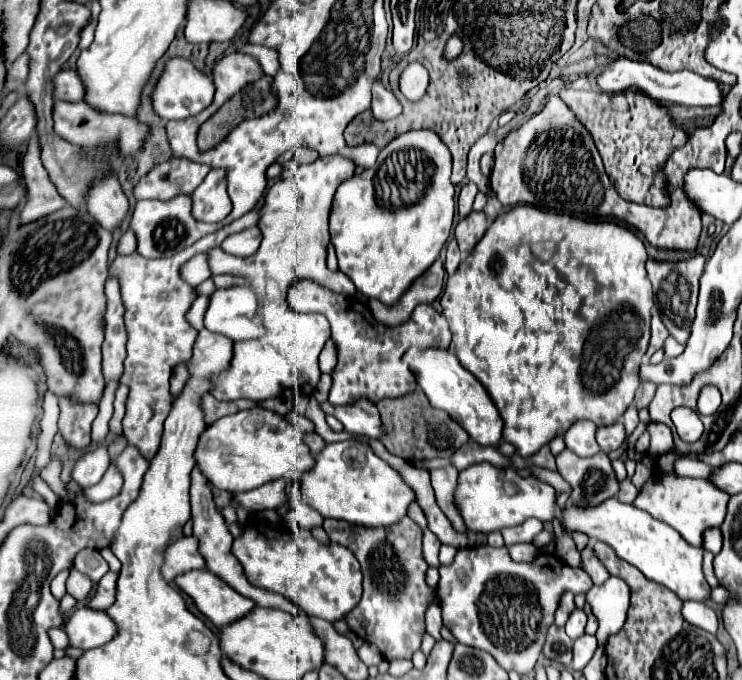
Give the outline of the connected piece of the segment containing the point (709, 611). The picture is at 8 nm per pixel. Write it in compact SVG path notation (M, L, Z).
M684 601L682 603L682 617L690 625L696 625L696 627L708 631L708 633L716 633L716 629L718 629L718 617L716 617L714 609L706 603Z

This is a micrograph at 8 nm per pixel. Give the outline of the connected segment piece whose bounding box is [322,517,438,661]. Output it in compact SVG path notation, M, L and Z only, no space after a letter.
M410 517L400 519L396 527L360 527L338 519L324 519L322 527L330 541L348 547L362 565L364 595L344 617L346 625L364 641L374 643L386 661L410 659L420 649L426 631L424 611L430 603L438 603L436 591L424 581L428 565L422 559L422 529Z

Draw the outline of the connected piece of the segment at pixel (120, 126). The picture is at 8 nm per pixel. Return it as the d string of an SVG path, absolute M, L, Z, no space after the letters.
M56 101L52 109L52 119L54 119L54 131L66 139L72 145L78 147L100 147L106 145L110 139L118 139L120 143L120 159L126 155L132 155L142 149L142 143L146 139L148 127L138 123L138 119L124 117L124 115L104 115L94 109L90 109L86 103L68 103L68 101Z

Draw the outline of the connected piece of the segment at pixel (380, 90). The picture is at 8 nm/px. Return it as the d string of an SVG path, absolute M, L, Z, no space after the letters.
M380 79L375 81L372 86L372 113L380 121L398 117L402 113L400 101L394 97L394 93L390 89L386 89L382 85Z

